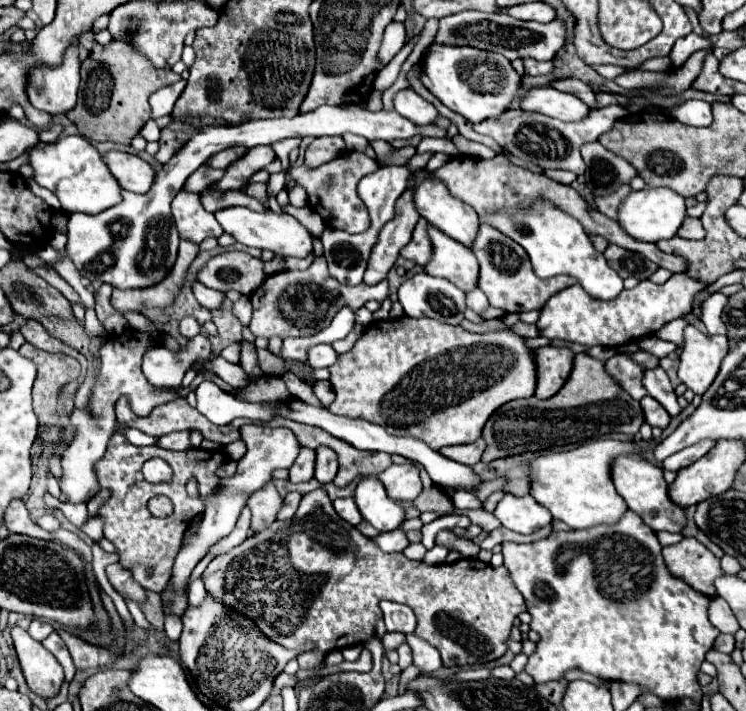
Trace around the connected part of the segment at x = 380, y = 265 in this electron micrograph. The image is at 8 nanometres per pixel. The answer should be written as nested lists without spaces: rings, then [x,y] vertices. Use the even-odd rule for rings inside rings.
[[[407,189],[397,201],[395,219],[389,221],[379,233],[379,243],[371,253],[363,283],[377,285],[387,277],[389,269],[395,265],[399,251],[409,243],[417,221],[419,221],[419,215],[413,203],[413,195],[411,195],[411,189]]]

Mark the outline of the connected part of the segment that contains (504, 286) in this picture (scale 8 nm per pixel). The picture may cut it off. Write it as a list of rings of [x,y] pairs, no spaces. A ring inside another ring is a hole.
[[[489,225],[479,227],[477,239],[473,241],[471,249],[479,261],[479,281],[477,281],[479,289],[487,295],[491,307],[503,309],[507,313],[541,311],[551,295],[577,283],[577,279],[569,275],[557,275],[553,279],[539,279],[533,273],[533,267],[525,249]]]

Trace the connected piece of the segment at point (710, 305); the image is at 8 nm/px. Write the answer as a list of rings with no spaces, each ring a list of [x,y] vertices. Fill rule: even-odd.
[[[713,293],[703,303],[703,323],[711,335],[727,335],[727,327],[721,318],[726,304],[727,297],[723,293]]]

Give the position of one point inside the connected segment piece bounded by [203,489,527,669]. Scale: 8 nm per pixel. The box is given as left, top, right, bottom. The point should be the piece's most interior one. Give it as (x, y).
(316, 577)

